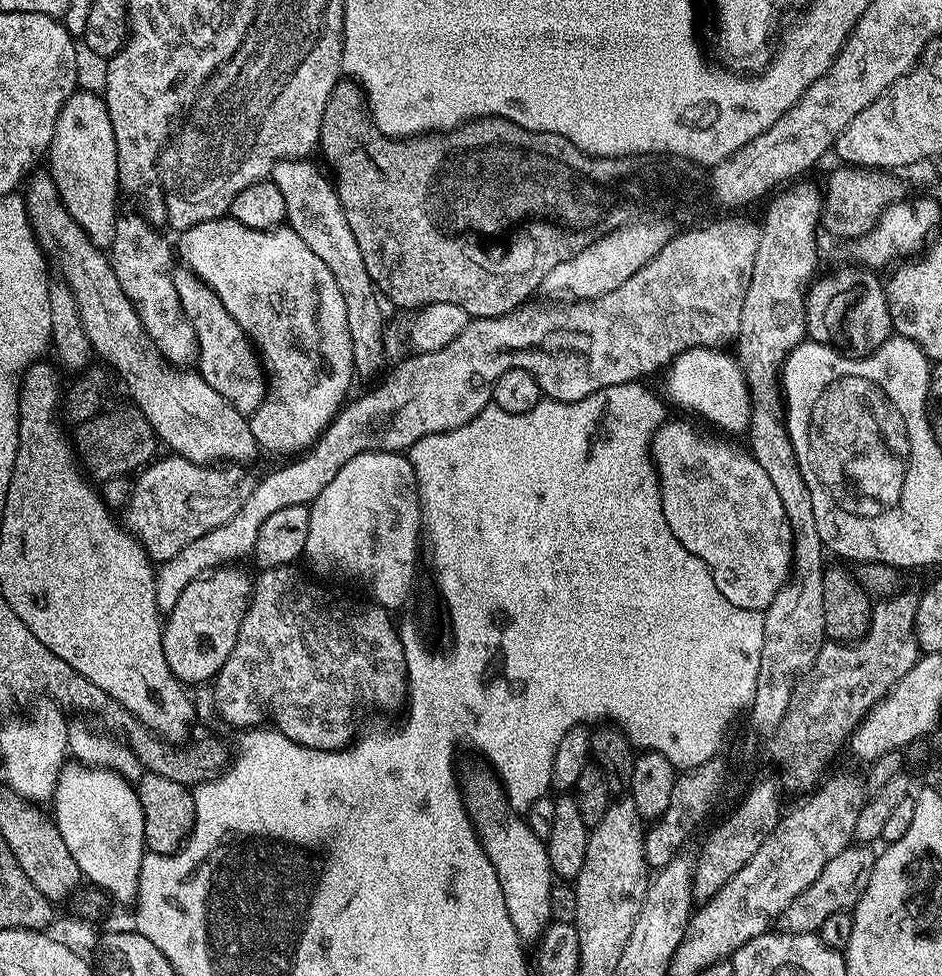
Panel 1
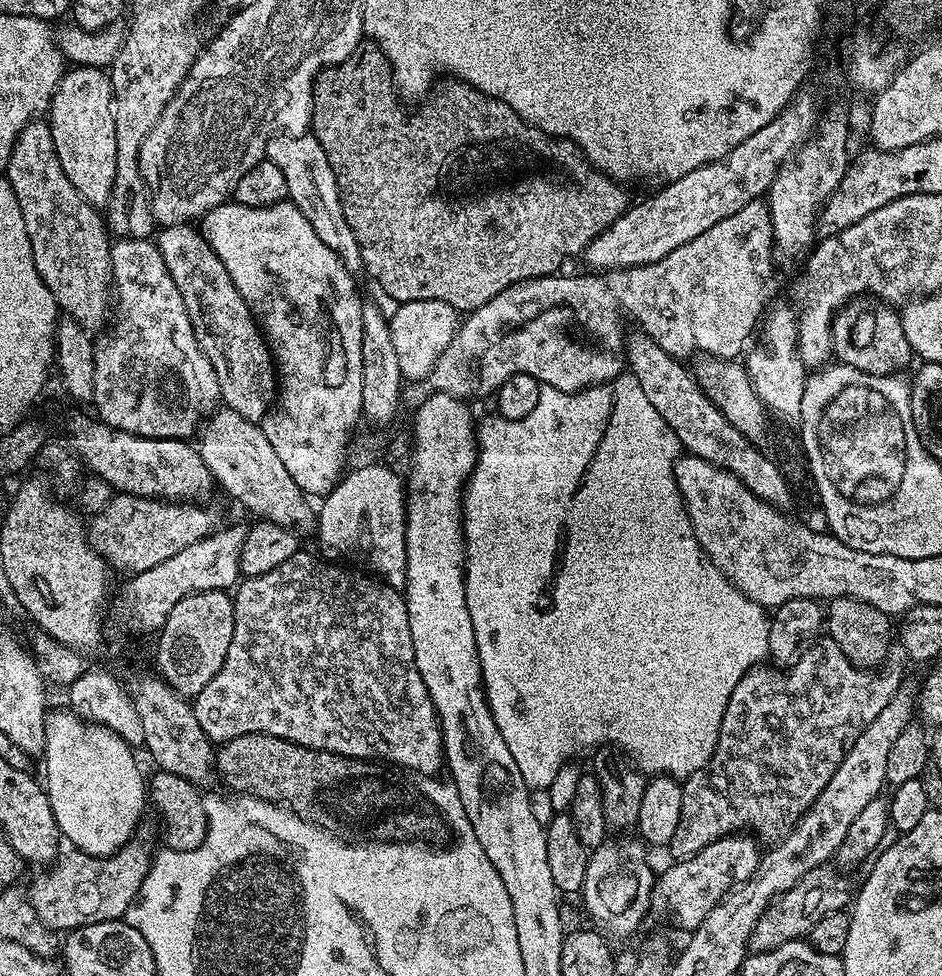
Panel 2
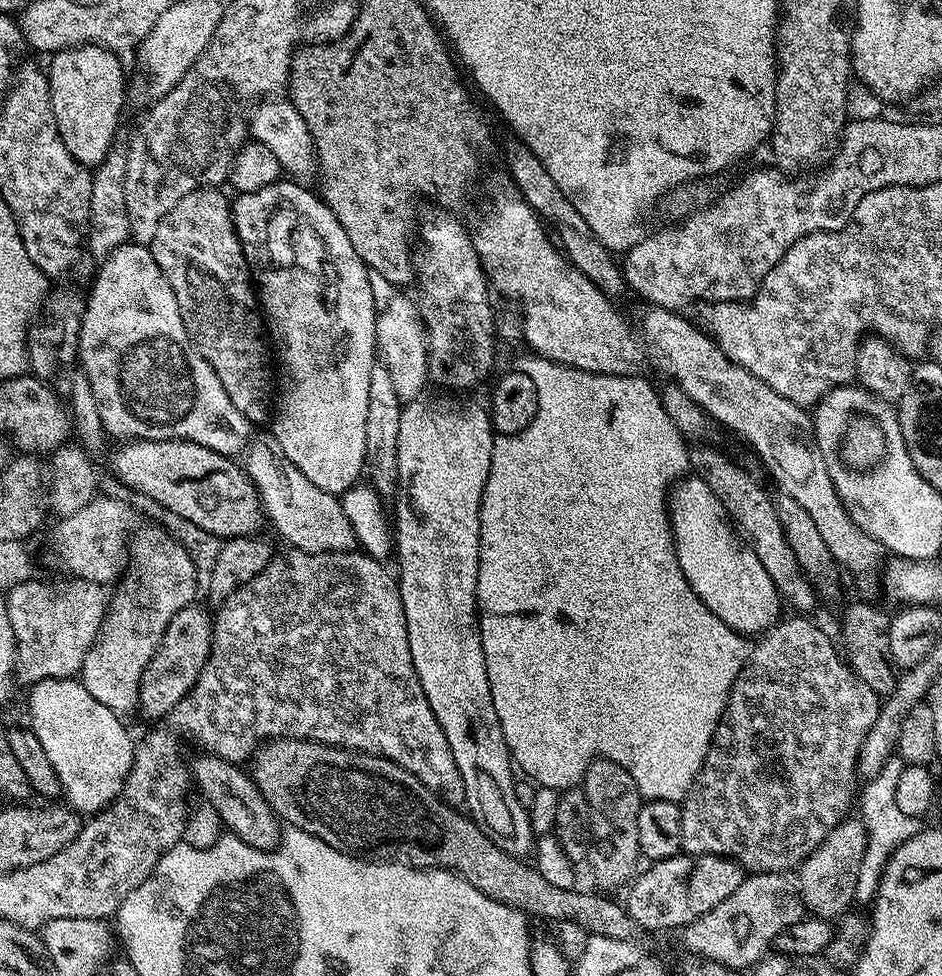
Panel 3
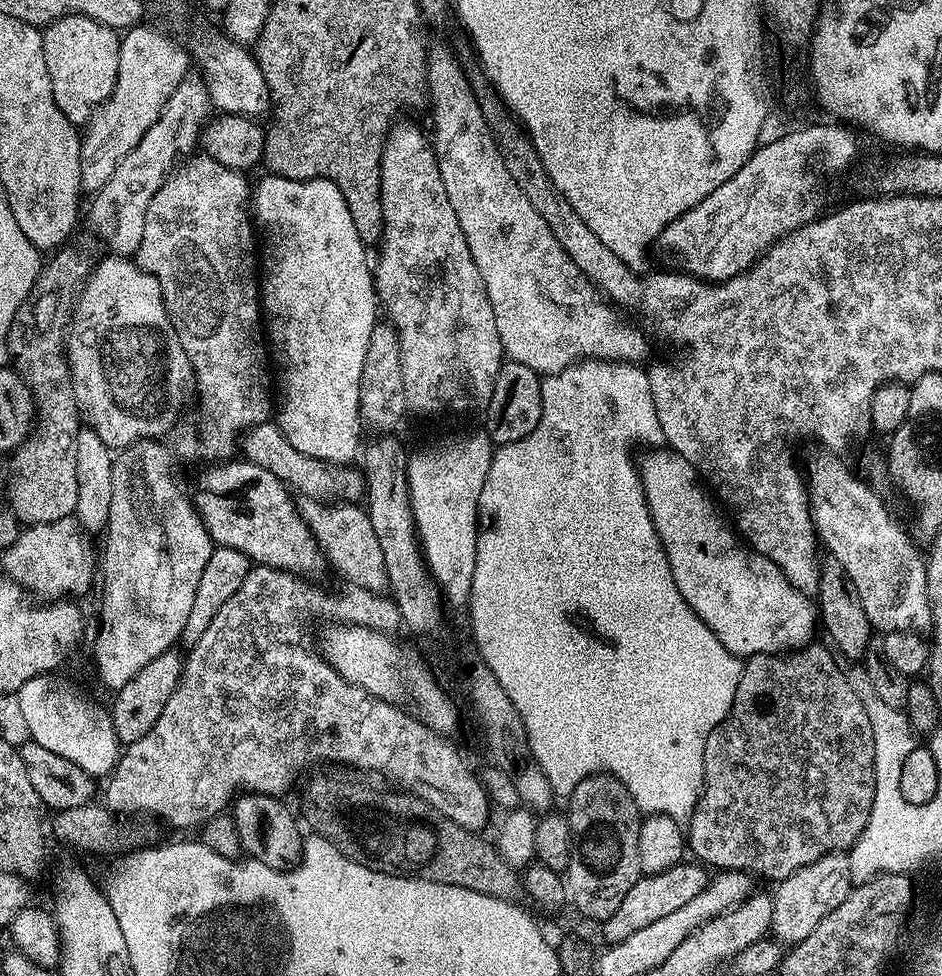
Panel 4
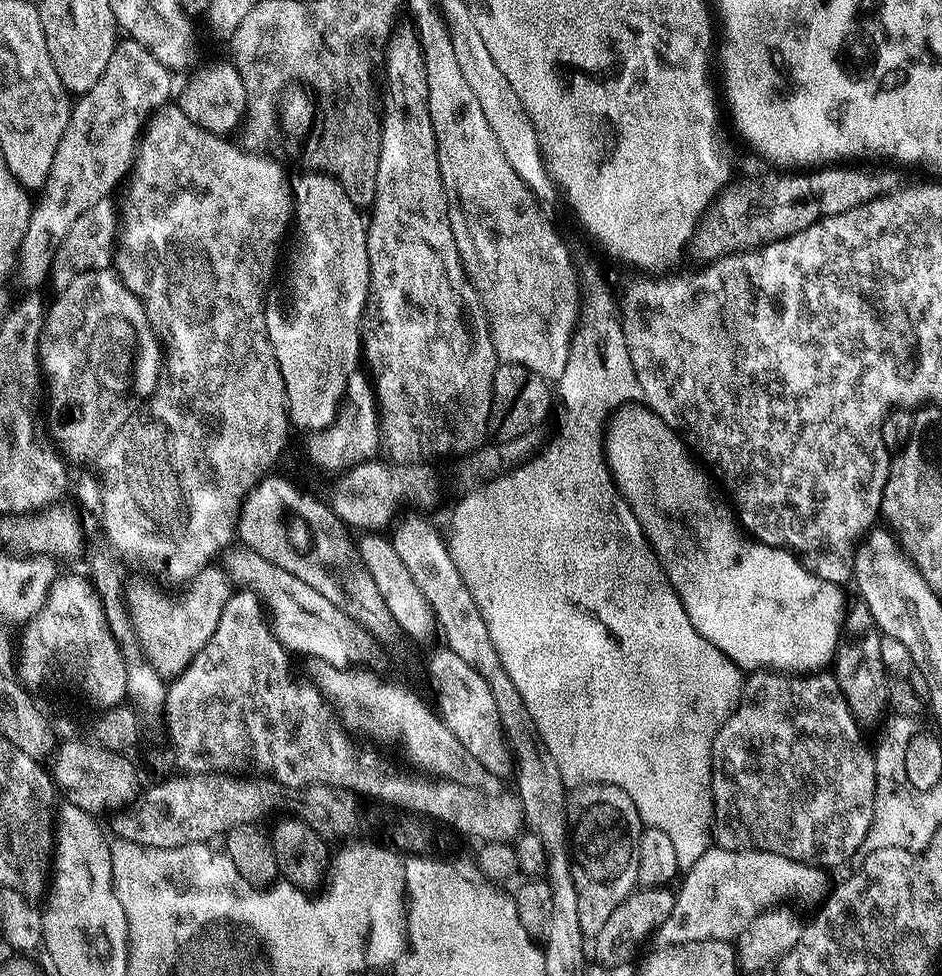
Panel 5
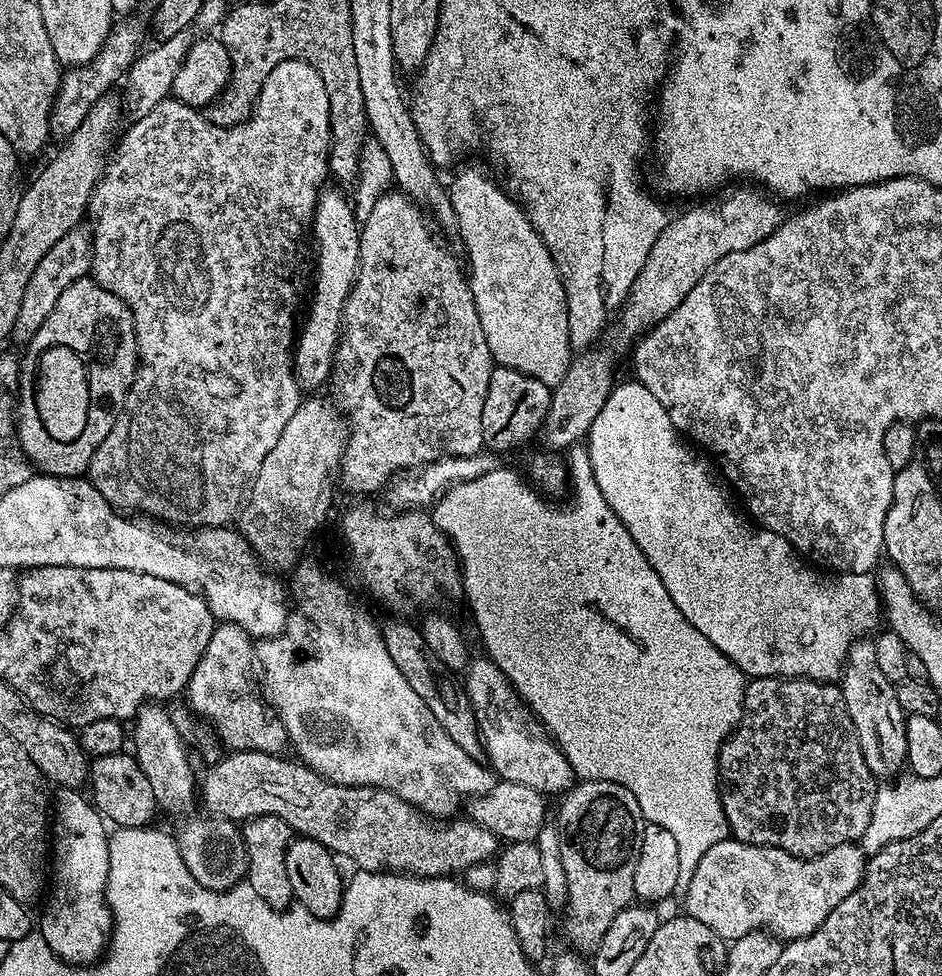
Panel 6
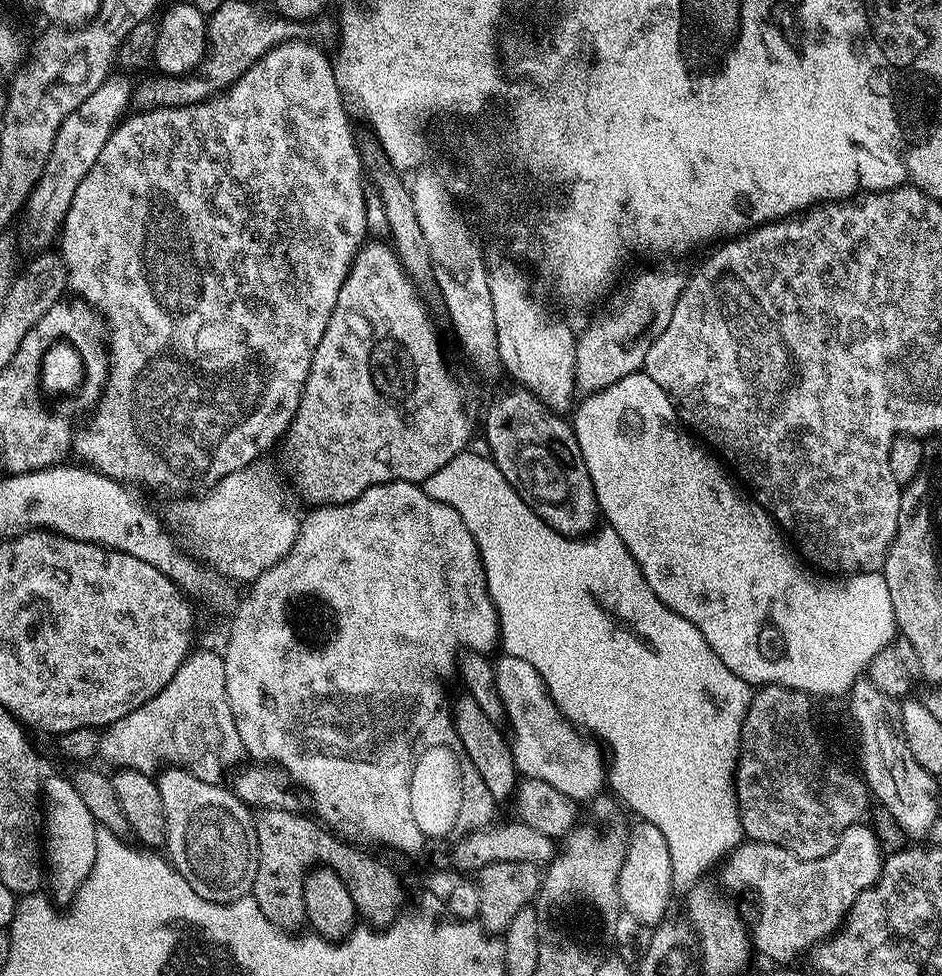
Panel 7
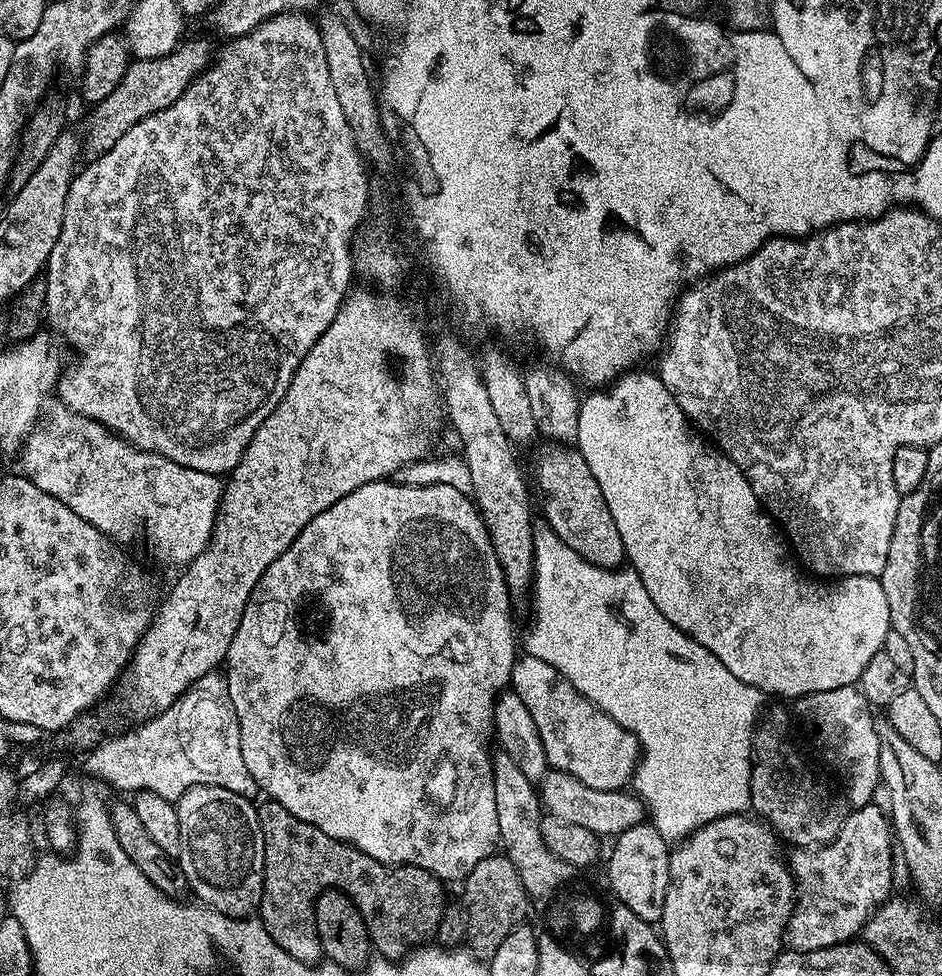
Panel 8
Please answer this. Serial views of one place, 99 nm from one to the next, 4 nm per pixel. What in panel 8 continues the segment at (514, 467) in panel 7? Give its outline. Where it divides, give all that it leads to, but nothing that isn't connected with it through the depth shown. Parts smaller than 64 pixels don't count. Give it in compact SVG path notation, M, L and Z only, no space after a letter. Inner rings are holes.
M544 442L540 448L540 461L536 464L536 484L540 487L540 504L544 507L547 527L565 544L570 546L574 554L578 554L586 562L603 568L619 568L626 557L622 546L622 534L618 534L618 526L614 526L614 518L610 514L610 506L606 506L606 498L602 498L602 486L598 486L598 478L586 466L586 458L572 446L559 442Z

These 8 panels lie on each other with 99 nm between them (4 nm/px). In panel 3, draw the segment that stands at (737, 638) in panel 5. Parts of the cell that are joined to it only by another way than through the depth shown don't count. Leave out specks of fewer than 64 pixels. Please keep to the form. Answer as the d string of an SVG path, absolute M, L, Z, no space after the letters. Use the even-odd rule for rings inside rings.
M688 474L672 485L668 493L668 517L672 523L672 540L675 542L678 564L682 574L686 574L686 582L690 582L694 594L698 594L698 598L702 598L702 602L707 608L714 614L718 614L718 618L722 618L722 622L726 622L726 626L752 638L757 634L767 632L773 624L781 619L780 592L774 586L770 574L766 574L766 566L762 566L755 548L746 544L744 546L740 542L741 537L738 535L728 511L724 509L722 502L714 494L714 490L710 490L710 486L706 486L706 482L701 476Z

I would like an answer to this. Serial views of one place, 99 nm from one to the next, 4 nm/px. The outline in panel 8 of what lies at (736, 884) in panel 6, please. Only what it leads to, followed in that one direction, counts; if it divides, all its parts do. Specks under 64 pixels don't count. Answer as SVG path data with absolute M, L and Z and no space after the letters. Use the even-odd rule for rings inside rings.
M873 802L867 804L864 808L857 808L849 811L846 822L840 828L840 832L837 834L829 844L821 844L818 848L811 850L796 850L793 851L790 867L792 869L792 879L796 882L796 903L792 905L792 916L788 920L788 926L786 929L786 944L789 949L798 952L813 952L814 950L829 948L834 944L846 944L853 938L861 935L864 923L871 918L873 912L889 899L893 895L892 892L892 852L894 856L894 833L889 817L886 815L885 809L879 808L879 803Z

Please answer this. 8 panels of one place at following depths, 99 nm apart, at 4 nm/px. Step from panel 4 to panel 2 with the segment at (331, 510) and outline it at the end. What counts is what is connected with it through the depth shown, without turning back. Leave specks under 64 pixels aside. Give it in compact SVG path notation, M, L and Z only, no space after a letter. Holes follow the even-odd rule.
M227 406L213 411L203 421L198 432L198 451L202 462L210 470L213 481L220 484L241 504L249 508L260 520L281 524L284 528L311 529L314 524L314 508L294 478L282 466L270 438L254 420L242 418L233 408Z

